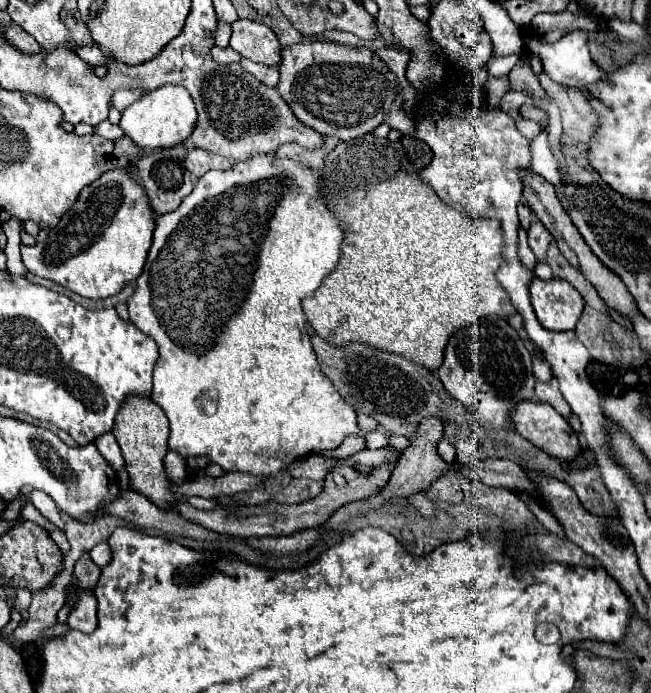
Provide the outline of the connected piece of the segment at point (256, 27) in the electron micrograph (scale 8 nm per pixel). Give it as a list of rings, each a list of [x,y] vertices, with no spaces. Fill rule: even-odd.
[[[237,19],[233,25],[231,47],[239,51],[243,57],[265,63],[265,65],[279,65],[281,61],[281,45],[267,25],[249,19]]]

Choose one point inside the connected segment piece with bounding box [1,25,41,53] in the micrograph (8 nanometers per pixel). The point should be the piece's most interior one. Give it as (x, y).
(21, 39)

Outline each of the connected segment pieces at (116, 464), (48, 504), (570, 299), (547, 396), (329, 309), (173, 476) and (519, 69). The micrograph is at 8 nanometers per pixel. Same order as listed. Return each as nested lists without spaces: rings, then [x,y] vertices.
[[[105,433],[103,437],[97,437],[97,439],[95,439],[95,445],[97,445],[99,453],[109,461],[109,465],[111,465],[115,471],[119,471],[119,469],[125,467],[121,449],[119,449],[119,445],[117,445],[117,441],[115,441],[115,437],[113,437],[111,433]]]
[[[33,491],[31,495],[29,495],[29,499],[31,499],[31,503],[53,523],[53,525],[57,525],[59,529],[63,529],[63,517],[59,515],[59,509],[57,509],[57,505],[55,505],[55,501],[47,495],[47,493],[43,493],[43,491]]]
[[[539,277],[529,283],[531,303],[537,313],[539,323],[549,331],[569,331],[583,311],[583,297],[565,279],[553,277],[543,281]]]
[[[553,377],[549,383],[537,381],[537,383],[535,383],[535,397],[537,397],[539,401],[549,403],[549,405],[551,405],[553,409],[557,409],[563,417],[569,417],[569,415],[571,415],[571,409],[569,409],[569,405],[567,405],[567,401],[563,399],[563,395],[561,395],[561,391],[559,391],[559,383],[555,381],[555,377]]]
[[[367,133],[355,141],[345,141],[345,143],[339,143],[327,157],[325,157],[325,165],[323,169],[317,171],[317,177],[319,177],[319,185],[323,189],[323,201],[331,207],[331,211],[335,213],[335,217],[339,219],[343,231],[345,231],[345,237],[343,237],[343,253],[339,257],[339,265],[333,269],[331,275],[327,275],[321,283],[321,287],[315,291],[315,297],[307,297],[301,301],[303,305],[303,311],[307,315],[307,321],[311,325],[311,329],[327,339],[329,345],[335,345],[335,347],[343,347],[343,345],[349,345],[349,343],[363,343],[363,345],[371,345],[375,349],[383,349],[387,353],[399,353],[401,357],[405,357],[407,361],[415,361],[417,365],[423,365],[425,369],[429,371],[435,371],[441,367],[441,361],[443,361],[443,349],[449,341],[449,337],[465,327],[465,325],[471,325],[473,321],[477,321],[479,317],[489,317],[489,315],[497,315],[497,317],[507,317],[507,315],[513,315],[515,313],[515,307],[511,305],[505,289],[499,287],[497,279],[495,279],[495,271],[499,269],[503,257],[501,257],[501,251],[503,251],[503,231],[501,231],[501,225],[499,221],[495,219],[483,219],[483,221],[469,221],[463,213],[451,209],[449,205],[445,205],[435,193],[433,189],[419,181],[417,173],[409,167],[409,159],[401,147],[401,143],[391,143],[387,139],[379,139],[375,137],[373,133]]]
[[[167,451],[163,463],[165,463],[165,473],[167,473],[167,477],[171,481],[179,481],[181,483],[187,477],[187,467],[185,467],[185,461],[183,461],[183,457],[179,453]]]
[[[517,61],[517,65],[509,73],[509,81],[513,85],[513,91],[525,91],[525,89],[529,89],[533,99],[545,97],[545,91],[541,89],[537,75],[533,73],[533,69],[531,69],[531,65],[527,61]]]

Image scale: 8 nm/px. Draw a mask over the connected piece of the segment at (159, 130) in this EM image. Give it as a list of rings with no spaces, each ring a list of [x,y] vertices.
[[[165,85],[155,91],[147,91],[139,101],[131,103],[119,121],[125,135],[129,135],[141,149],[157,151],[183,143],[197,123],[197,111],[191,95],[181,85]]]

